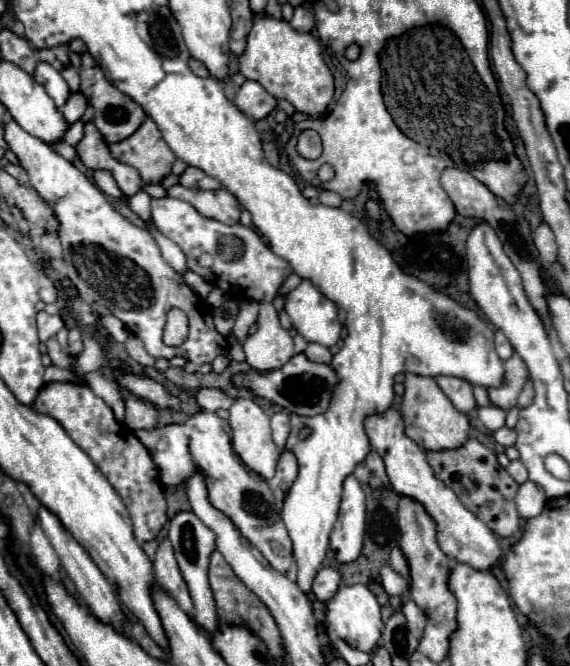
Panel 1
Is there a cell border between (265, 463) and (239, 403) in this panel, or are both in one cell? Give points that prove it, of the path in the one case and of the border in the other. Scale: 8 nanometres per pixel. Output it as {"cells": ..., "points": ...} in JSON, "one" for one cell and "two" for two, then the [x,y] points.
{"cells":"one","points":[[254,445],[246,420]]}

